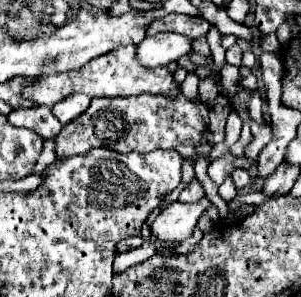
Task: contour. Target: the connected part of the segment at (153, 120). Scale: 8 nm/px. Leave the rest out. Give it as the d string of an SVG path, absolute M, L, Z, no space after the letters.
M183 69L175 71L175 83L177 83L177 95L167 97L167 95L151 95L151 93L141 93L141 95L131 95L131 97L103 97L103 99L91 99L89 109L79 115L79 119L71 121L61 129L57 135L57 157L61 159L61 153L65 157L71 155L83 155L91 151L93 147L107 147L119 153L151 153L155 149L175 149L183 159L193 159L195 165L195 175L199 183L203 185L207 199L217 205L221 217L229 215L227 203L219 197L217 185L209 179L207 175L207 165L209 161L205 157L197 155L197 145L201 141L201 135L207 131L207 123L199 115L199 103L187 99L181 91L183 83Z

